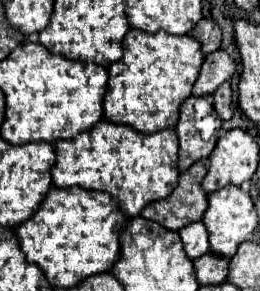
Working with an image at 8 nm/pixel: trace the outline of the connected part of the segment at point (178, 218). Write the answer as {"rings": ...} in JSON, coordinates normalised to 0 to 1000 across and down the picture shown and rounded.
{"rings":[[[746,557],[685,612],[685,639],[631,687],[600,687],[546,722],[546,742],[600,756],[646,790],[692,790],[731,763],[777,756],[792,701],[792,660],[777,660],[777,605],[792,605],[792,564]]]}

